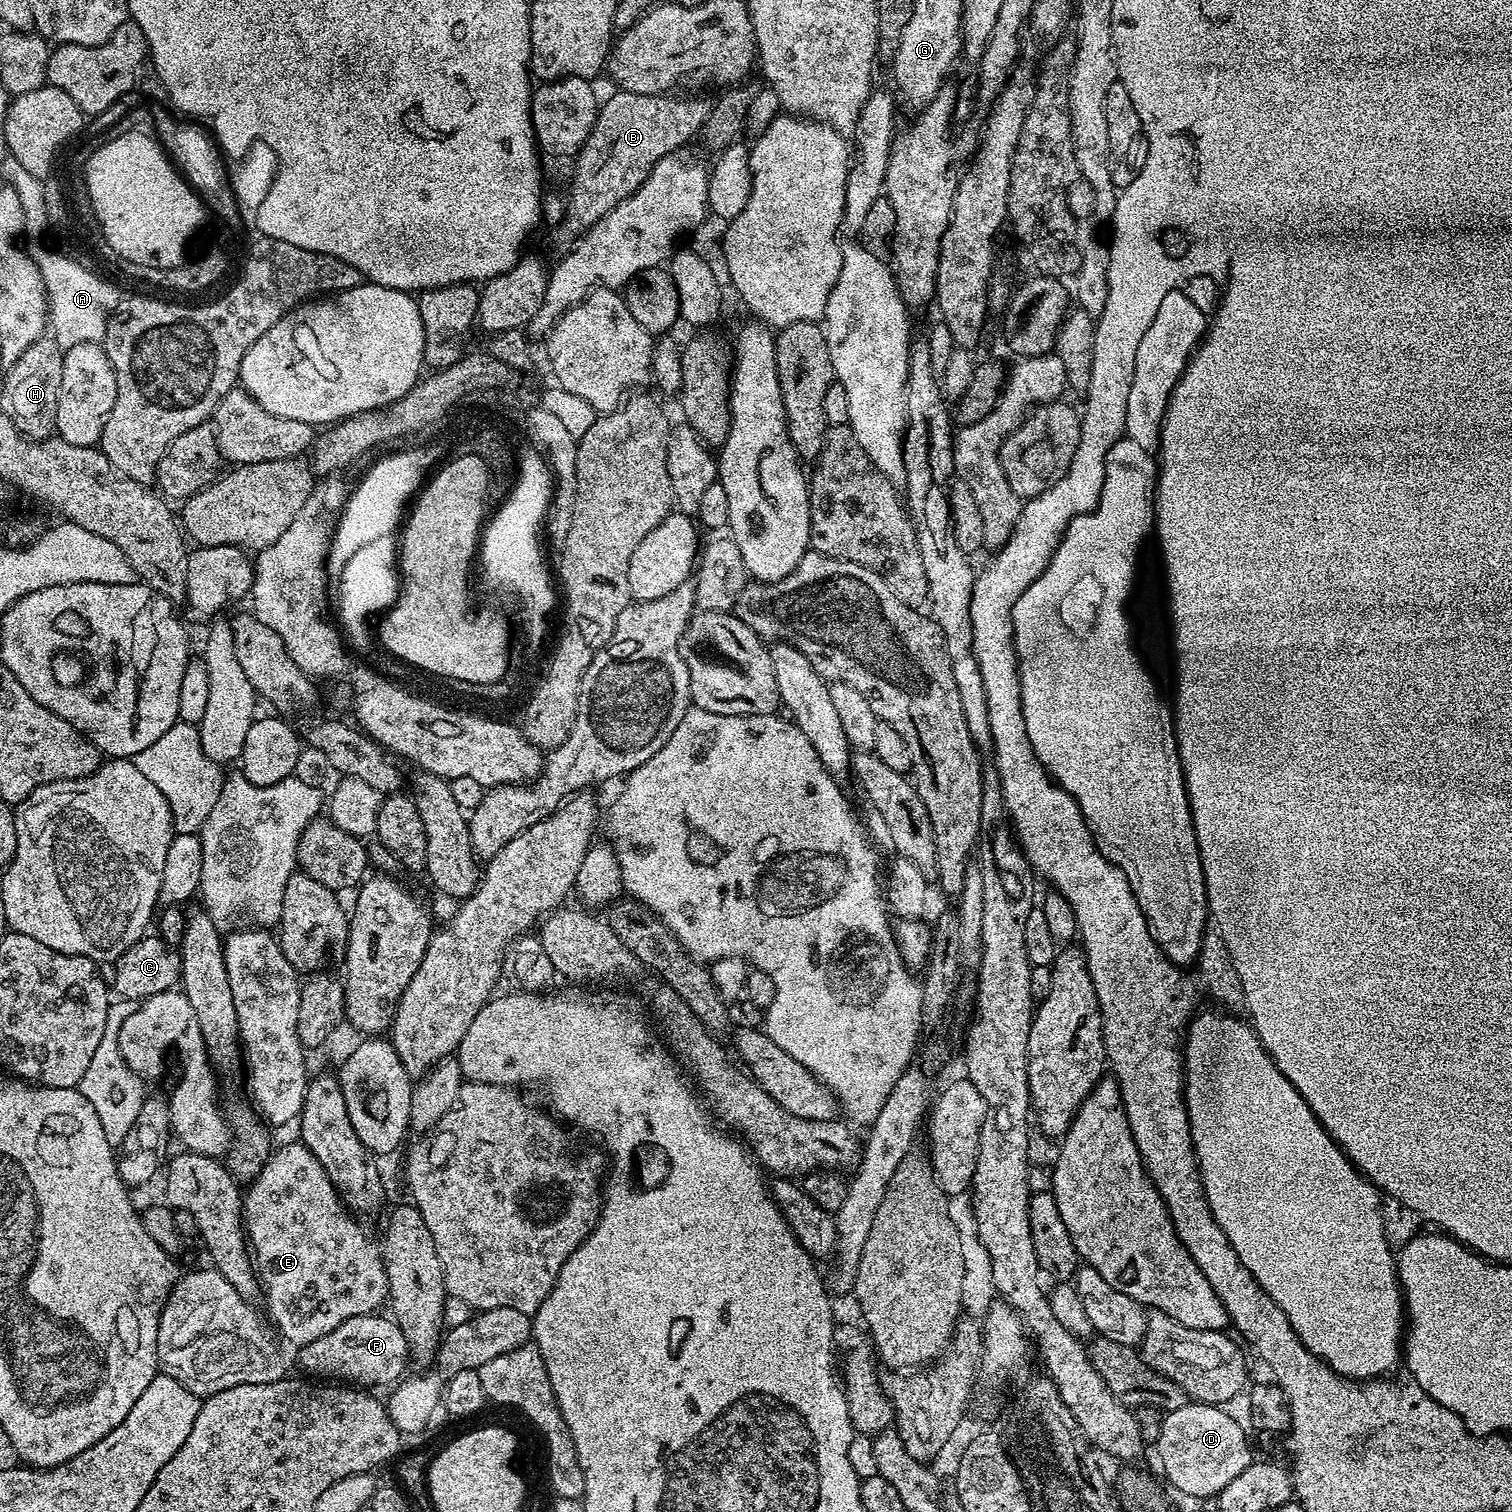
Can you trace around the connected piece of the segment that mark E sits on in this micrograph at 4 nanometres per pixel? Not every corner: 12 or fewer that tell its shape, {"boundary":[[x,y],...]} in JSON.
{"boundary":[[303,1142],[247,1185],[244,1231],[301,1346],[389,1295],[384,1253]]}

